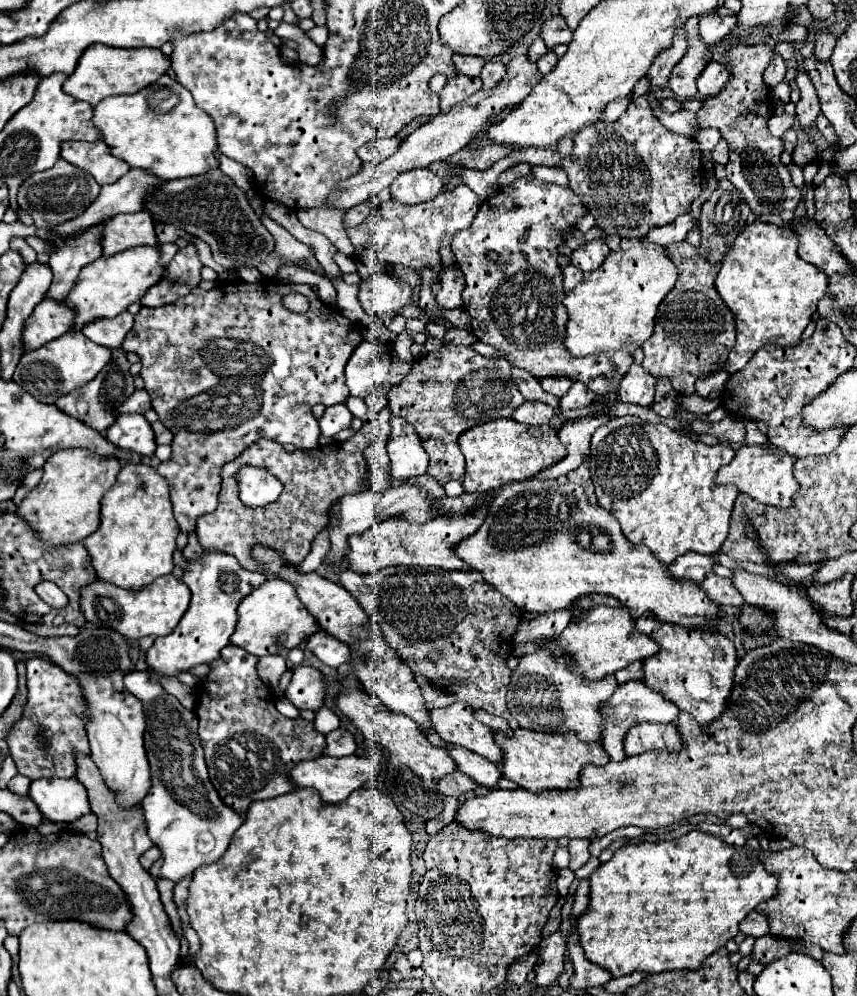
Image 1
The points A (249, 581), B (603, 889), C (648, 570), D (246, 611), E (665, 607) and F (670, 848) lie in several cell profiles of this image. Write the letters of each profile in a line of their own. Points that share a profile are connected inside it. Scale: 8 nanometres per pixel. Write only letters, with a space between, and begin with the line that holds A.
A
B F
C E
D

